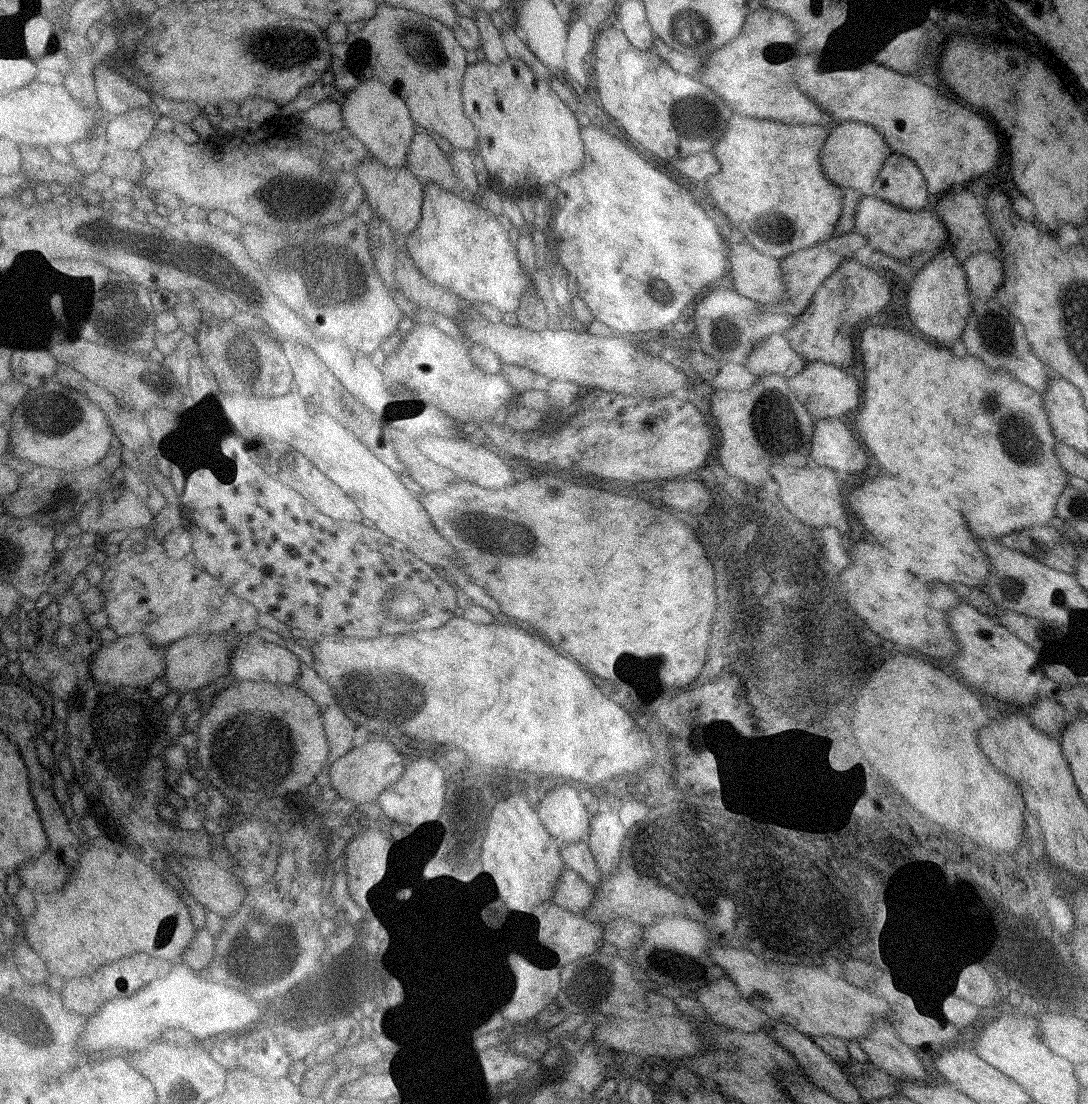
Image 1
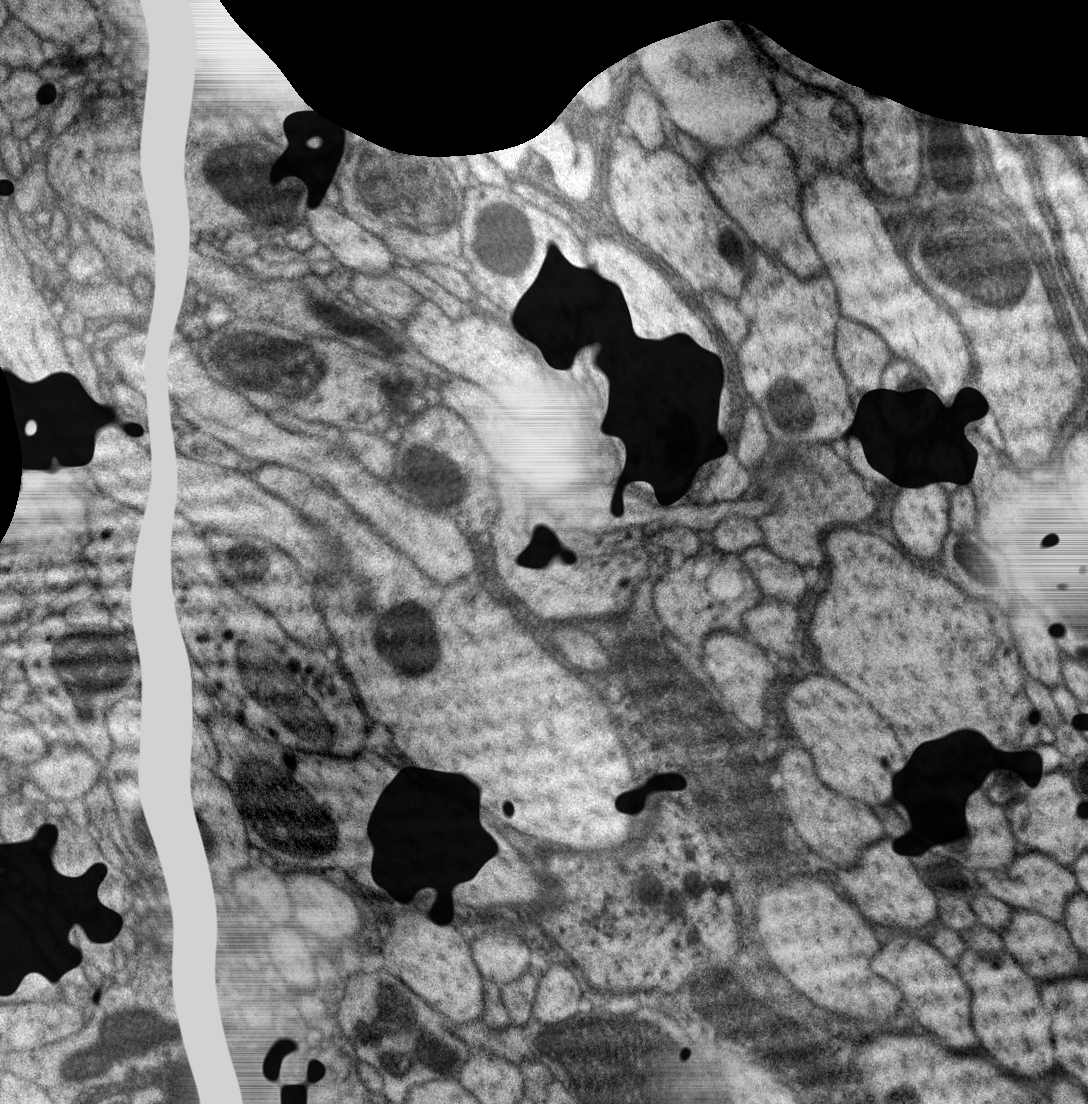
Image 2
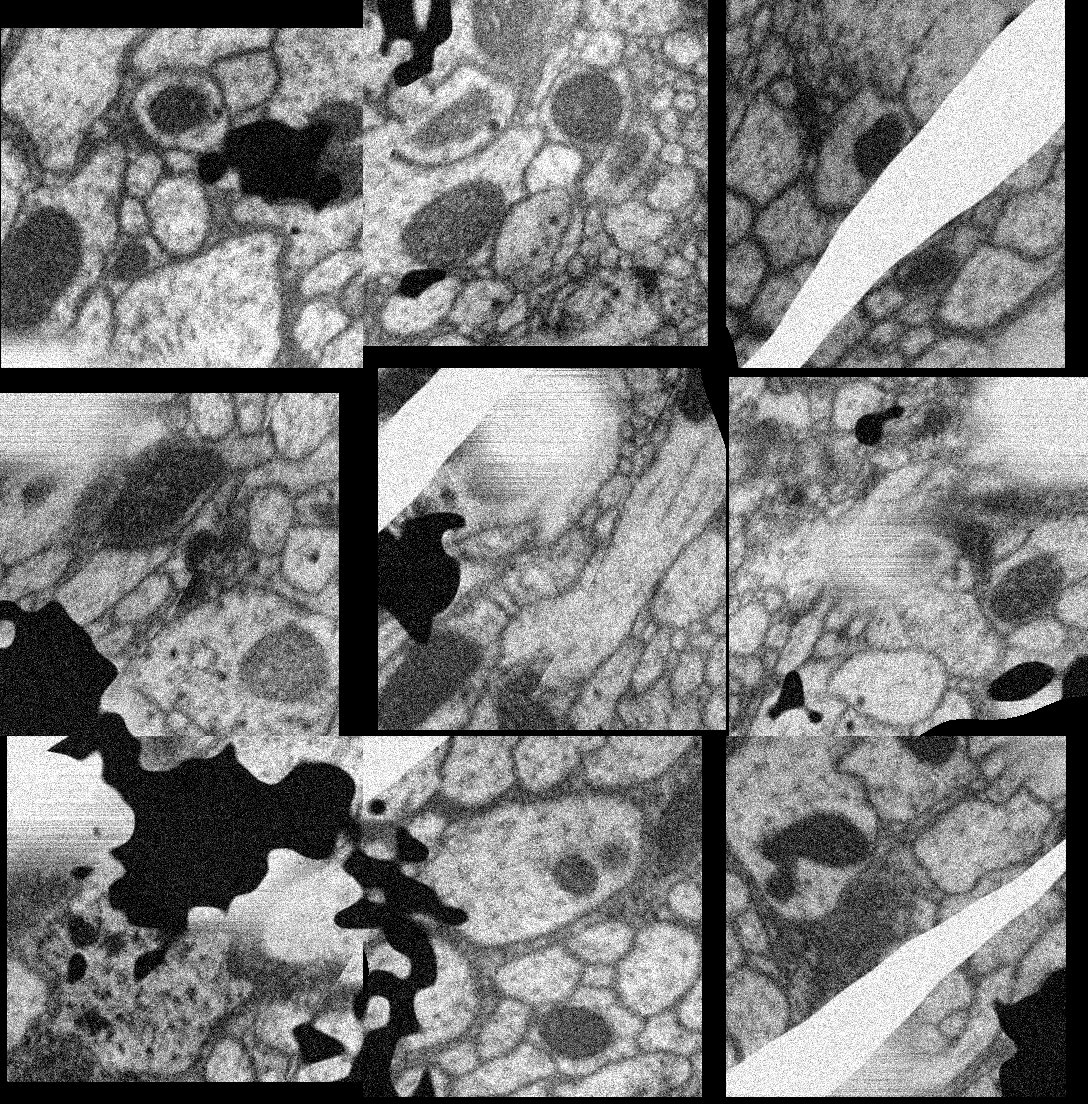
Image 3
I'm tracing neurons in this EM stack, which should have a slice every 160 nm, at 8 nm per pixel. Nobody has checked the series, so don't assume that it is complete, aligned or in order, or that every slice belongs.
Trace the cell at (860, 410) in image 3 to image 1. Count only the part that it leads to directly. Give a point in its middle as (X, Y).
(370, 858)

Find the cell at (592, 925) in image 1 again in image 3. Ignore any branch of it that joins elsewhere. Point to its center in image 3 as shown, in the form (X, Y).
(268, 515)

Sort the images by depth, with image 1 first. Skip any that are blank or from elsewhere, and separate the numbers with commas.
1, 2, 3

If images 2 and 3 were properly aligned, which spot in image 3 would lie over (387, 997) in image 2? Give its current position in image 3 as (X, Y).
(746, 449)

